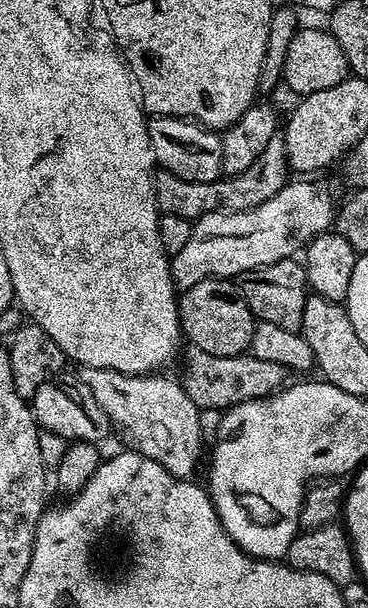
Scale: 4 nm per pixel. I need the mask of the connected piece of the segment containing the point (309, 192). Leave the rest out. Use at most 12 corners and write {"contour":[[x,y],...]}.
{"contour":[[313,180],[205,214],[169,270],[184,291],[292,258],[335,222]]}

